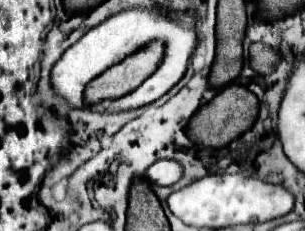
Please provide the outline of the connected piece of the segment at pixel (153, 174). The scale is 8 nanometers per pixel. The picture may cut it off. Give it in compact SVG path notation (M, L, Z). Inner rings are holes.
M160 159L154 165L148 167L144 177L156 185L172 185L182 177L182 167L176 161L170 159Z

